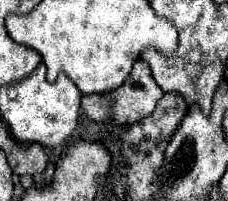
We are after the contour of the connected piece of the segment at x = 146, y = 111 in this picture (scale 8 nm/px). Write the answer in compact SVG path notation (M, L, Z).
M138 60L128 76L128 80L106 94L90 94L82 96L82 110L88 114L88 118L96 122L114 122L114 124L134 124L146 116L150 116L158 104L158 100L164 96L162 88L158 88L156 80L152 78L152 72L144 60Z

